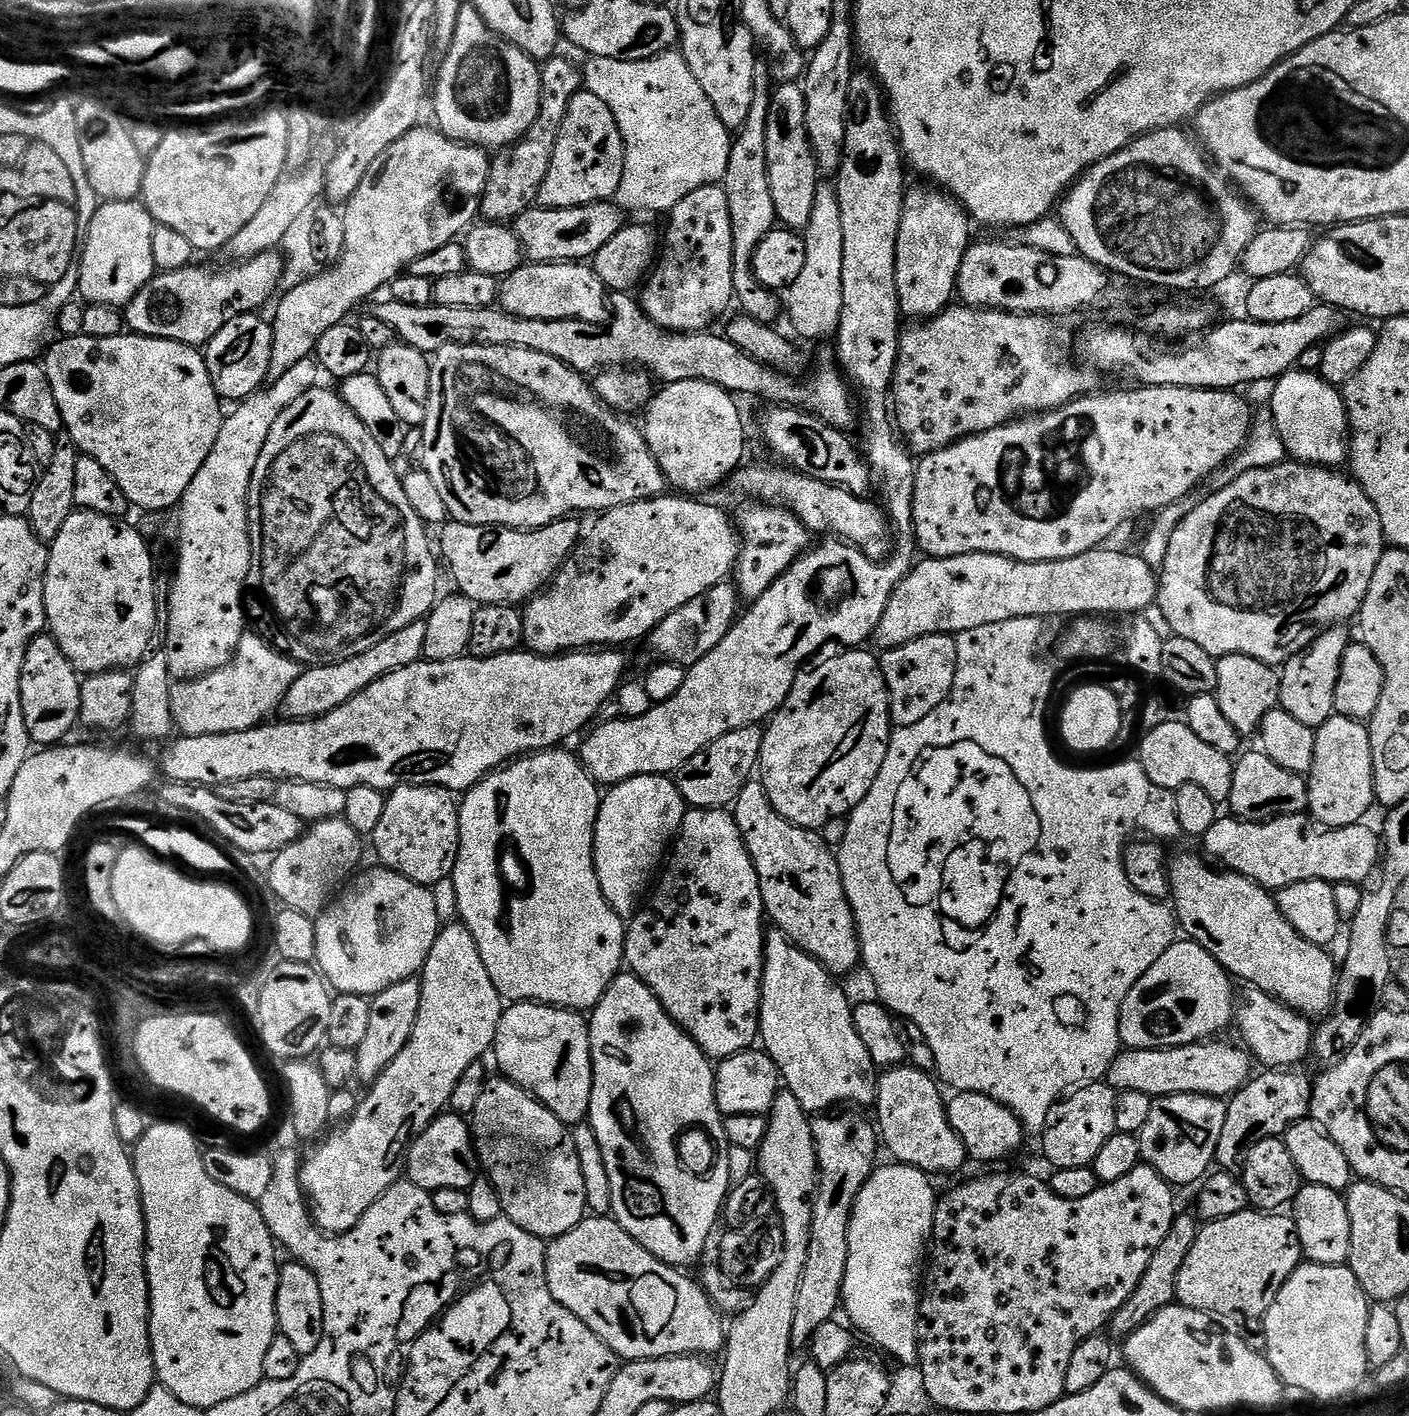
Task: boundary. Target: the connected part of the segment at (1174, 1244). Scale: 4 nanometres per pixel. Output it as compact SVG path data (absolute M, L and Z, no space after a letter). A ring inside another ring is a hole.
M1177 1215L1175 1222L1170 1226L1170 1234L1166 1234L1162 1246L1158 1246L1158 1250L1154 1250L1154 1258L1150 1262L1142 1282L1138 1282L1138 1290L1134 1290L1134 1294L1124 1303L1122 1310L1118 1310L1112 1316L1110 1332L1113 1337L1127 1338L1131 1336L1155 1312L1161 1312L1176 1300L1178 1274L1182 1270L1182 1262L1186 1262L1186 1254L1190 1254L1190 1246L1194 1246L1197 1231L1198 1220L1195 1215Z

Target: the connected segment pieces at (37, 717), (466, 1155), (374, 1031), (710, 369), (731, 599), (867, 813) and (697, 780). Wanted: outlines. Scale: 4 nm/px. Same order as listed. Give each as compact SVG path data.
M50 634L36 636L20 675L22 718L26 722L29 741L36 746L56 746L80 719L80 681L75 666L62 654L58 642Z
M455 1114L437 1116L436 1121L412 1141L406 1153L406 1176L414 1186L427 1192L467 1192L468 1187L478 1179L478 1157L469 1121Z
M416 978L403 980L371 997L370 1026L367 1027L366 1038L355 1050L356 1080L364 1083L364 1086L371 1085L372 1081L377 1080L384 1072L384 1068L390 1066L390 1062L394 1062L398 1054L402 1054L402 1046L406 1046L414 1030L420 1005L420 985L421 981Z
M632 294L619 297L620 313L617 316L615 313L607 322L595 326L581 320L523 320L511 316L499 306L471 308L442 306L435 302L426 306L414 306L391 298L385 300L385 304L374 308L374 315L403 343L425 354L435 354L448 344L521 348L550 354L550 358L558 358L581 374L635 366L664 384L691 380L710 382L741 397L757 396L758 399L765 400L763 403L768 406L791 406L807 410L841 430L851 429L851 424L858 420L857 409L856 412L852 409L853 393L839 367L831 368L824 364L813 374L809 384L799 384L795 375L785 374L779 368L756 361L734 342L730 342L724 334L715 336L715 331L712 330L669 332L660 328L644 313L639 299Z
M725 582L714 586L706 590L706 594L698 594L694 602L686 602L686 606L662 618L662 622L658 622L658 626L648 633L646 644L652 647L656 658L670 664L681 664L687 670L706 658L706 654L710 654L710 650L714 650L714 646L726 638L738 619L740 604L742 605L742 597L737 592L735 583Z
M1027 616L1026 618L1010 618L1006 622L990 622L990 626L978 626L974 630L955 633L958 646L958 670L954 674L954 686L950 690L948 699L942 702L942 706L930 710L930 714L926 714L922 722L914 722L914 726L896 728L893 731L890 746L886 750L886 762L882 762L882 770L878 770L878 778L874 778L874 786L870 786L866 798L862 798L862 802L858 802L856 809L847 817L846 838L842 838L838 849L842 886L846 890L846 898L850 902L856 919L856 933L860 936L862 968L873 975L879 1003L897 1017L905 1016L908 1024L918 1026L918 1030L926 1034L926 1042L930 1042L930 1050L934 1050L935 1075L945 1085L948 1083L950 1087L956 1088L952 1090L957 1093L973 1092L994 1098L998 1103L1005 1104L1019 1118L1029 1133L1036 1132L1036 1134L1043 1133L1048 1111L1061 1097L1085 1084L1095 1084L1107 1077L1110 1066L1122 1051L1120 1015L1122 1014L1122 1002L1126 1002L1126 994L1134 990L1138 978L1142 978L1142 974L1146 974L1146 970L1150 970L1150 966L1154 966L1154 962L1158 962L1158 958L1162 958L1162 954L1166 954L1168 947L1176 943L1178 939L1178 921L1173 909L1167 903L1146 898L1146 894L1138 894L1138 890L1130 886L1130 878L1126 878L1124 850L1130 843L1128 835L1131 832L1148 831L1152 835L1149 837L1160 842L1167 841L1167 836L1179 837L1181 835L1175 791L1162 786L1154 786L1154 782L1146 778L1146 770L1142 770L1142 766L1135 759L1128 760L1125 764L1112 764L1109 768L1067 768L1066 765L1060 764L1059 758L1052 753L1052 748L1048 745L1048 736L1044 733L1044 711L1048 708L1048 695L1052 692L1052 668L1040 657L1040 643L1044 640L1044 624L1045 621L1041 617Z
M752 725L750 727L740 727L738 730L730 731L728 734L724 734L722 738L718 738L718 741L712 743L709 747L706 748L706 750L702 750L698 754L696 754L694 758L690 758L690 761L684 763L683 766L680 768L676 778L680 793L682 794L685 803L689 807L694 808L726 808L730 805L733 805L736 801L738 794L740 794L745 785L747 785L751 781L751 778L753 777L751 776L752 772L755 773L757 771L757 768L759 767L763 741L764 731L759 725Z

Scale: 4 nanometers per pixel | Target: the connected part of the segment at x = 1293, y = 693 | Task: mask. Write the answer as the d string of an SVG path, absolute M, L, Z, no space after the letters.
M1329 630L1317 638L1312 645L1290 658L1282 666L1280 678L1279 707L1288 711L1290 716L1313 730L1320 728L1335 713L1334 690L1346 654L1350 637L1344 630Z

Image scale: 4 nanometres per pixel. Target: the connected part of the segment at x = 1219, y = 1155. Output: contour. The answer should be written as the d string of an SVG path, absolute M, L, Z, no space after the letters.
M1295 1069L1266 1070L1255 1075L1227 1103L1226 1123L1222 1128L1216 1151L1217 1165L1233 1174L1244 1169L1247 1149L1250 1145L1281 1137L1298 1119L1296 1113L1296 1074Z

